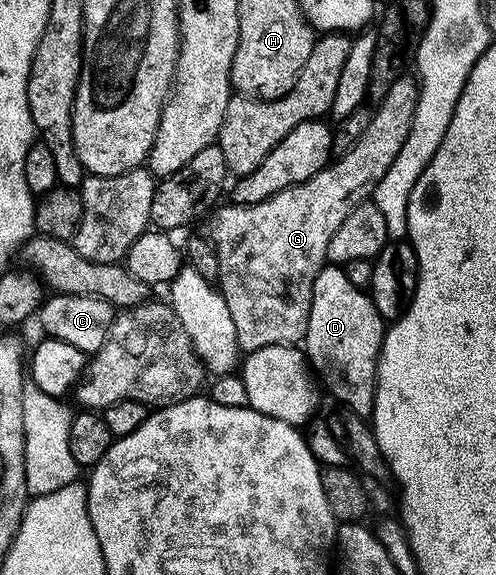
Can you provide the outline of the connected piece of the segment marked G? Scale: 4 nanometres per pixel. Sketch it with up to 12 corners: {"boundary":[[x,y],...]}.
{"boundary":[[397,77],[350,152],[211,214],[241,350],[303,342],[330,239],[410,135]]}

